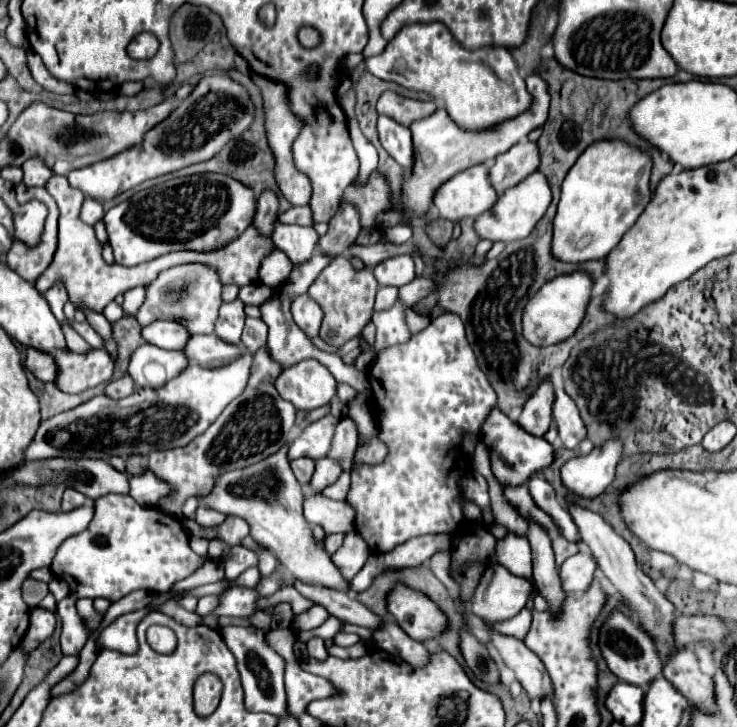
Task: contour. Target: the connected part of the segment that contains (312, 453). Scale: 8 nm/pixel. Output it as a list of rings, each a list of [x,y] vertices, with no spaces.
[[[330,413],[314,423],[310,423],[296,439],[292,439],[292,443],[288,447],[288,459],[294,461],[298,457],[310,457],[310,459],[324,457],[330,449],[330,441],[332,441],[336,425],[338,425],[338,421]]]

